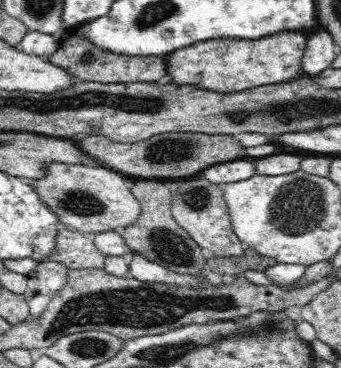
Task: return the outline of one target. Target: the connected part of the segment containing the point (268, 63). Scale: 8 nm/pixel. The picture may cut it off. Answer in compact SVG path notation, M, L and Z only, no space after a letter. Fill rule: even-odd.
M303 28L286 29L274 33L272 36L263 36L259 39L243 39L235 37L215 38L200 41L196 44L175 50L168 55L167 73L173 75L173 82L179 84L195 84L201 88L211 89L223 93L240 92L263 84L288 82L298 77L301 71L301 59L307 49L310 37Z

